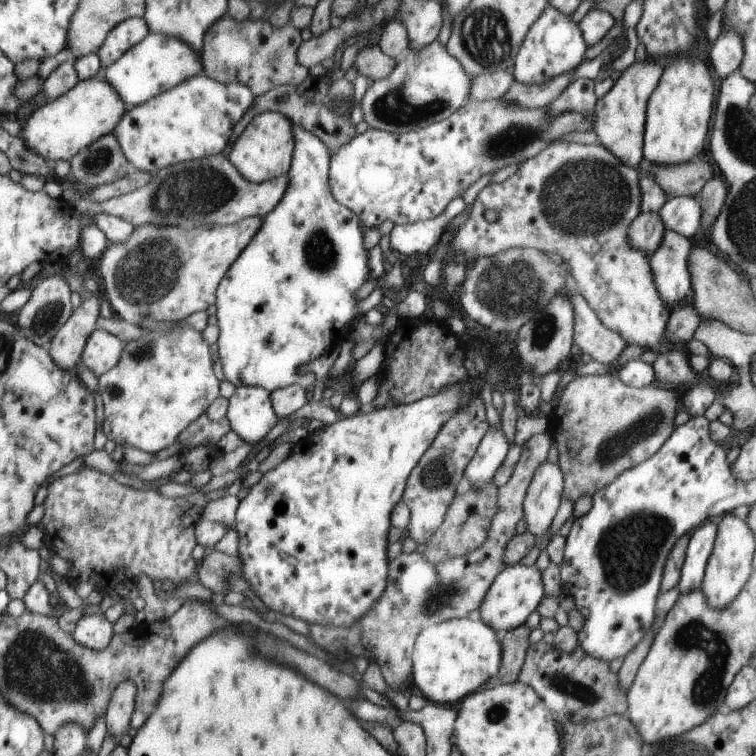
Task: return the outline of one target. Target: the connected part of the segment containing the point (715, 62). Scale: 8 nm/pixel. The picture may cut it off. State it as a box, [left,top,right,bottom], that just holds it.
[710,28,744,82]

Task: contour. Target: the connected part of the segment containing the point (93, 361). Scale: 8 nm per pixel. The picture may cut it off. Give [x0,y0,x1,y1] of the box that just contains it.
[82,328,125,377]

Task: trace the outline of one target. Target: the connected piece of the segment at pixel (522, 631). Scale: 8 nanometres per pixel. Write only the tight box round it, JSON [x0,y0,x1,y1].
[486,626,530,686]

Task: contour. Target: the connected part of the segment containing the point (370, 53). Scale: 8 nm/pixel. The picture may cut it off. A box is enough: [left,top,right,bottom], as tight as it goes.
[351,45,396,80]

